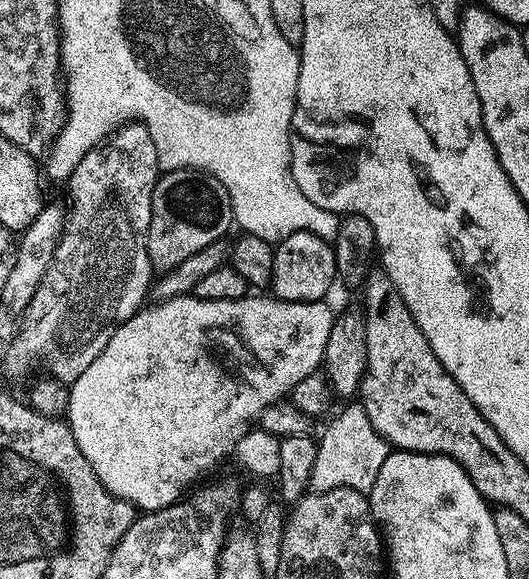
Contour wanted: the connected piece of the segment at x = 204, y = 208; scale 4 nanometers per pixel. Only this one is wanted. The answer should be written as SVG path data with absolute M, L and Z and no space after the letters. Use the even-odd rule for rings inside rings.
M171 170L157 179L151 200L151 224L147 236L147 252L154 271L164 272L183 264L187 256L195 256L212 242L220 242L229 226L234 225L233 209L227 188L201 170Z

